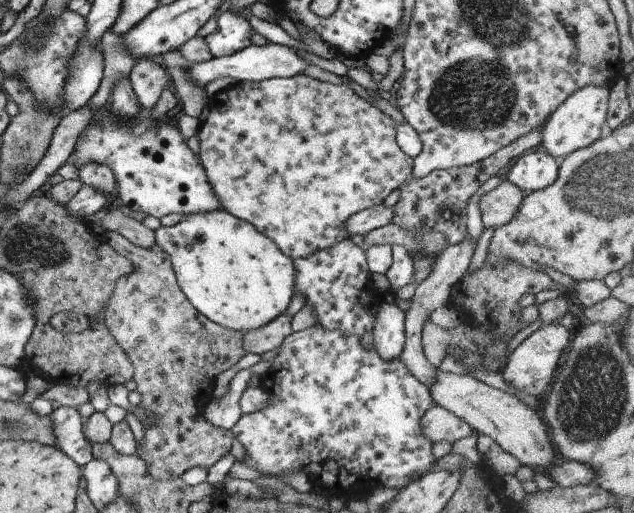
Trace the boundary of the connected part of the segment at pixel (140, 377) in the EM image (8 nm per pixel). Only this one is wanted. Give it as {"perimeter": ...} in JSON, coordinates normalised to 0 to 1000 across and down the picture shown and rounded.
{"perimeter":[[[174,454],[174,481],[200,501],[208,511],[208,532],[186,542],[174,583],[167,587],[167,602],[151,618],[161,622],[174,653],[180,657],[189,680],[202,690],[210,712],[210,739],[221,766],[221,797],[230,797],[243,809],[243,825],[227,828],[226,860],[215,867],[215,891],[221,891],[233,906],[233,922],[246,938],[268,938],[287,930],[303,910],[326,916],[350,891],[363,883],[369,864],[364,838],[338,832],[323,809],[312,803],[312,784],[320,774],[331,774],[331,754],[338,737],[350,723],[372,712],[385,692],[385,647],[350,637],[331,626],[297,587],[279,550],[271,524],[265,491],[249,476],[237,485],[213,480],[196,460]]]}

